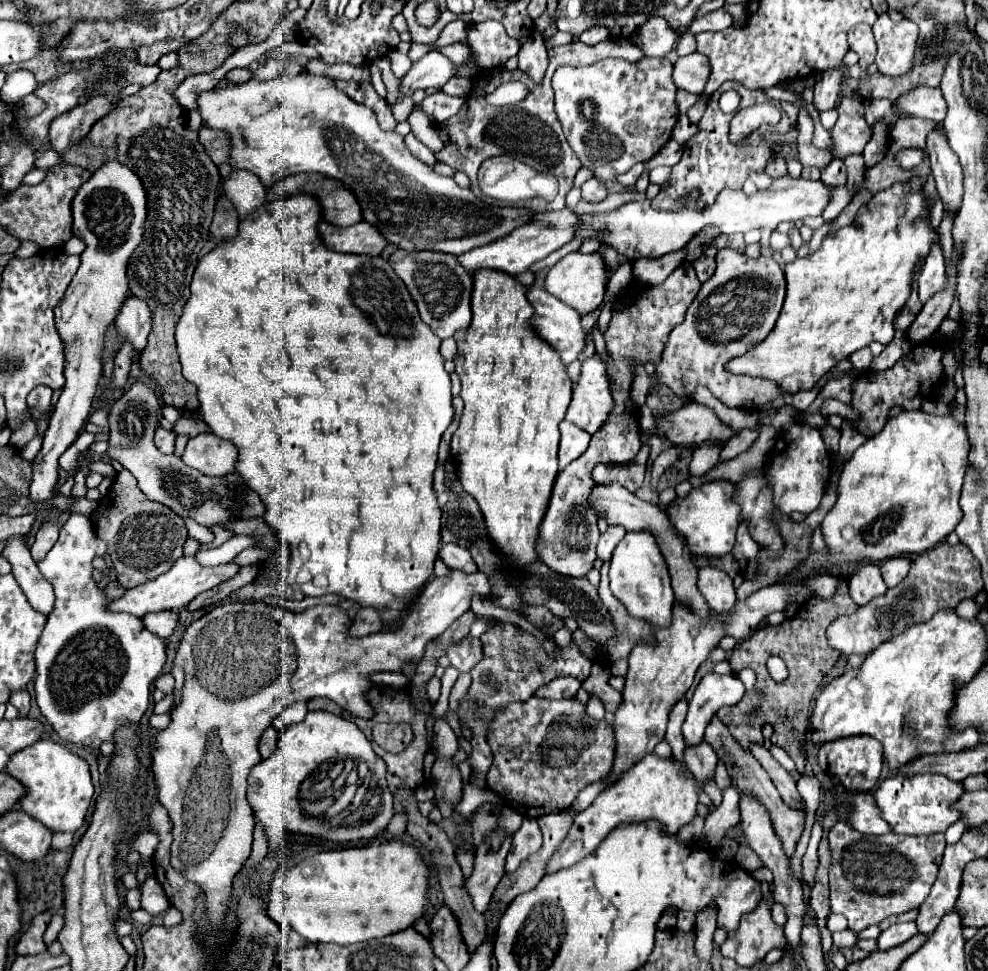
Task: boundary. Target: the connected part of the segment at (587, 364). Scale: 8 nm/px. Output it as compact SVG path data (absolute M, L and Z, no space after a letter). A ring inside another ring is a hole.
M596 353L582 363L580 381L574 385L572 403L566 411L566 419L582 427L590 435L600 431L614 409L612 389L606 375L606 363Z

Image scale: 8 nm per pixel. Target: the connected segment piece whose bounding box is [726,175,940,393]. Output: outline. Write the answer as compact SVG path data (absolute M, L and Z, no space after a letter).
M912 177L908 183L894 183L892 187L876 193L868 203L866 203L866 213L862 213L862 207L854 219L854 223L846 225L844 229L838 229L836 235L826 235L820 249L814 251L812 255L808 257L802 257L802 259L794 259L792 263L786 265L784 273L786 273L786 283L788 283L788 289L786 289L786 299L784 299L784 307L782 307L782 313L776 321L776 327L772 329L772 333L762 341L758 343L752 351L748 351L746 355L740 355L740 357L734 357L726 363L726 367L732 371L732 373L744 373L744 375L752 375L752 377L764 377L764 379L772 379L776 381L784 391L792 391L796 393L798 389L812 389L816 385L816 381L820 377L824 377L840 359L846 359L852 351L858 351L860 347L866 347L870 345L872 341L878 341L882 345L888 345L894 337L894 321L898 317L898 313L902 311L904 303L908 301L910 297L910 287L912 287L912 281L916 279L918 271L920 271L920 261L926 261L930 251L932 251L932 245L940 245L940 235L938 231L930 225L930 205L928 205L928 199L926 195L922 193L922 179L920 177Z

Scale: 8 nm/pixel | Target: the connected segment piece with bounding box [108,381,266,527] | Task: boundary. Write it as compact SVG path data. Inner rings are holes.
M136 381L126 393L152 393L152 395L126 395L126 397L112 403L110 417L108 417L108 423L110 423L108 455L110 455L110 459L116 459L124 469L128 469L136 477L138 487L142 489L142 493L146 497L150 497L152 501L160 501L162 505L176 511L176 515L190 517L196 523L206 525L206 527L222 525L222 523L234 521L234 519L254 519L254 517L262 517L266 513L266 505L262 503L260 495L246 485L242 475L230 473L230 475L224 475L224 477L208 477L208 475L202 475L196 469L190 469L188 465L182 467L180 457L160 453L152 443L152 437L154 437L154 431L156 431L156 409L160 407L160 399L158 399L156 391L152 387L148 387L144 381Z

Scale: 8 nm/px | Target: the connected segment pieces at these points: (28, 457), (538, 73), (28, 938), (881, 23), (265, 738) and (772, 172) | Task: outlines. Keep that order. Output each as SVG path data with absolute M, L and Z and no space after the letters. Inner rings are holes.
M34 437L34 439L20 451L22 459L24 459L24 461L32 461L32 459L36 457L36 453L40 451L40 447L42 447L42 439L40 439L40 437Z
M536 31L522 47L518 53L518 67L526 71L534 81L540 83L540 79L546 73L548 67L548 57L546 57L546 47L542 35Z
M44 911L32 919L30 929L26 933L22 933L20 941L16 943L18 955L38 955L38 953L46 951L46 943L42 937L44 937L44 929L46 929L50 917L52 917L52 911Z
M884 13L874 23L874 37L878 45L876 65L880 73L896 77L910 69L912 55L916 49L916 39L918 39L916 23L906 19L894 25L888 13Z
M268 727L268 729L262 733L262 737L260 737L260 741L258 741L258 751L260 751L260 757L262 757L262 759L268 757L268 755L274 751L276 739L278 739L278 733L276 733L276 729L272 729L272 727Z
M780 156L772 157L772 164L766 166L765 172L772 178L778 178L787 174L787 164Z

